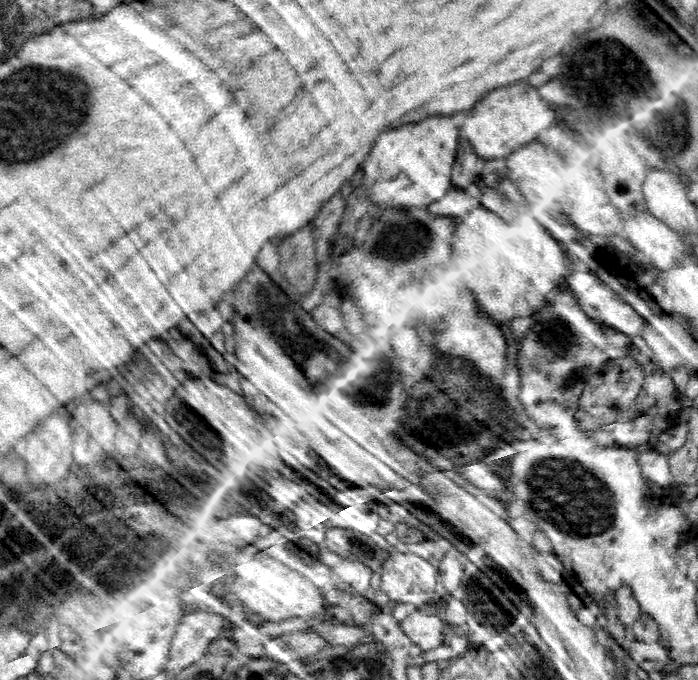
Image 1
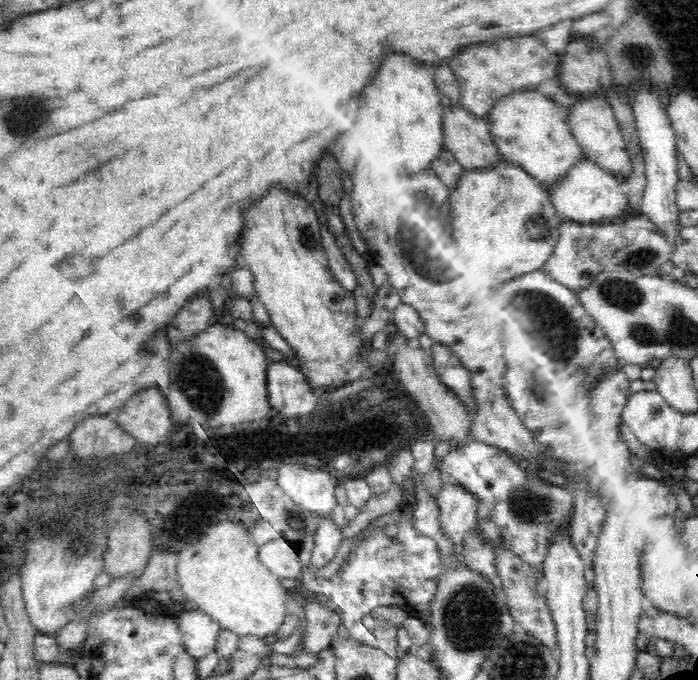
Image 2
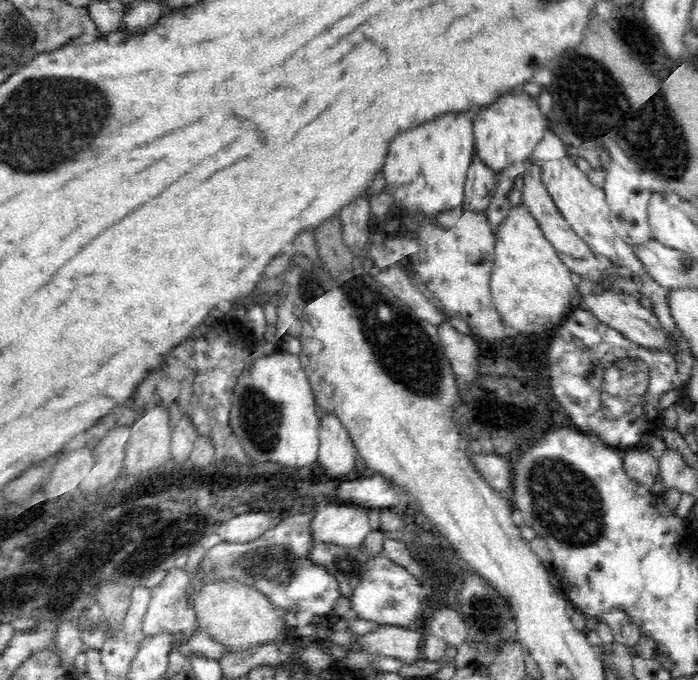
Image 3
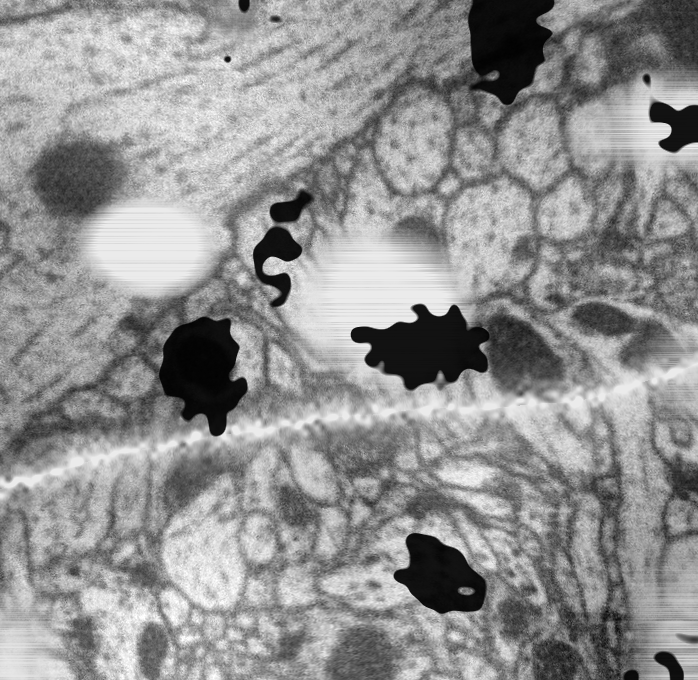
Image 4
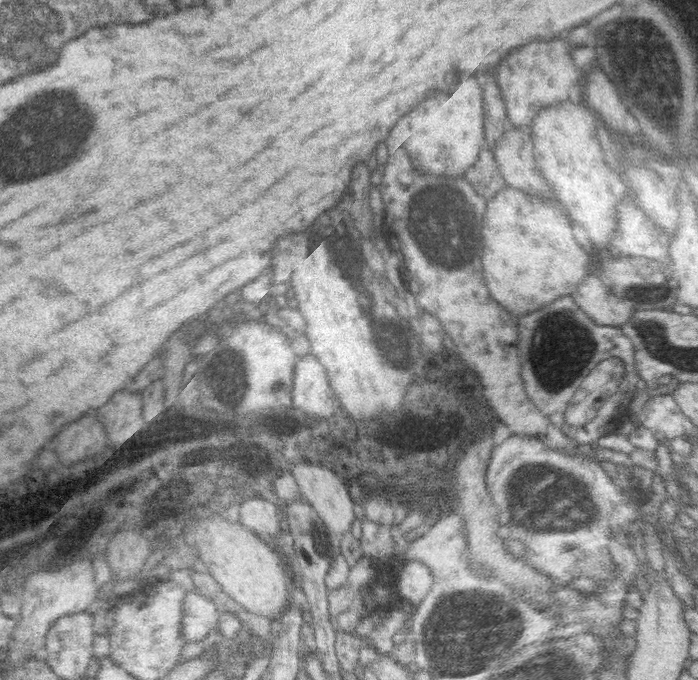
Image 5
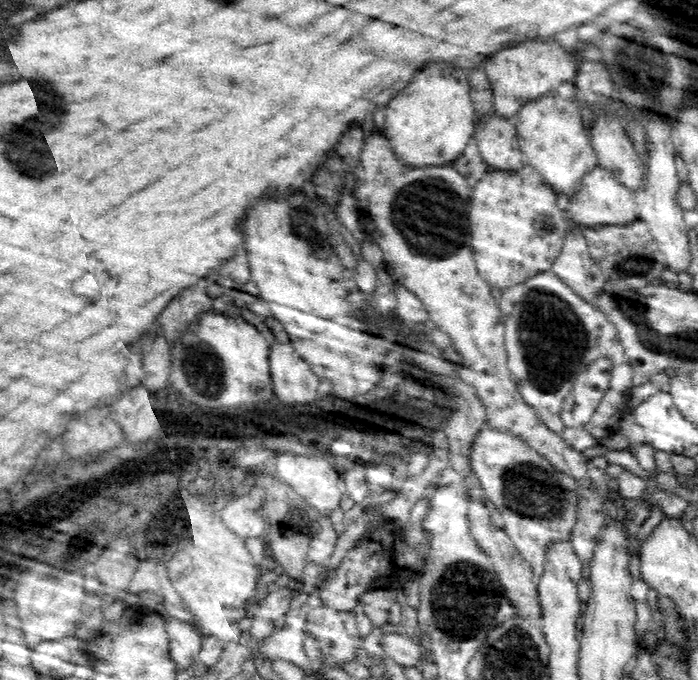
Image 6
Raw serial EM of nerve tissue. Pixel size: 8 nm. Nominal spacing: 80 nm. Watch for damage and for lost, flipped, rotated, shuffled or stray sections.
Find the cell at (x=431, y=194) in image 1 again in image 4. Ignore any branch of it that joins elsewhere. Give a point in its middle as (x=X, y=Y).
(x=413, y=144)

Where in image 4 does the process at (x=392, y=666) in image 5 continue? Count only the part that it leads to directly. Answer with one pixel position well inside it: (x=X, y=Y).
(x=477, y=672)

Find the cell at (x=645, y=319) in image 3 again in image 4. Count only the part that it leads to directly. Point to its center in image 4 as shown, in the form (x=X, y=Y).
(x=549, y=285)

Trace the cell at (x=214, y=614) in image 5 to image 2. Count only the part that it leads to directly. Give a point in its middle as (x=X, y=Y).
(x=200, y=632)

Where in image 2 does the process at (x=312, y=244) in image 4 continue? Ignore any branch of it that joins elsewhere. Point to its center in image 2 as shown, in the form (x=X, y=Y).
(x=339, y=267)

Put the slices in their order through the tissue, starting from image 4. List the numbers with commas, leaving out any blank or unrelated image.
4, 2, 6, 5, 1, 3

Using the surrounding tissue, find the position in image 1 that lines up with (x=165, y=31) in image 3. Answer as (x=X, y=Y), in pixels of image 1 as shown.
(x=169, y=8)

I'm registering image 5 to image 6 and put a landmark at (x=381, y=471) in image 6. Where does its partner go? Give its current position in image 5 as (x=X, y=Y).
(x=389, y=492)

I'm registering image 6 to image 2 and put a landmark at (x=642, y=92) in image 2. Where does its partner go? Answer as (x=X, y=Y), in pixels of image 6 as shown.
(x=646, y=95)

